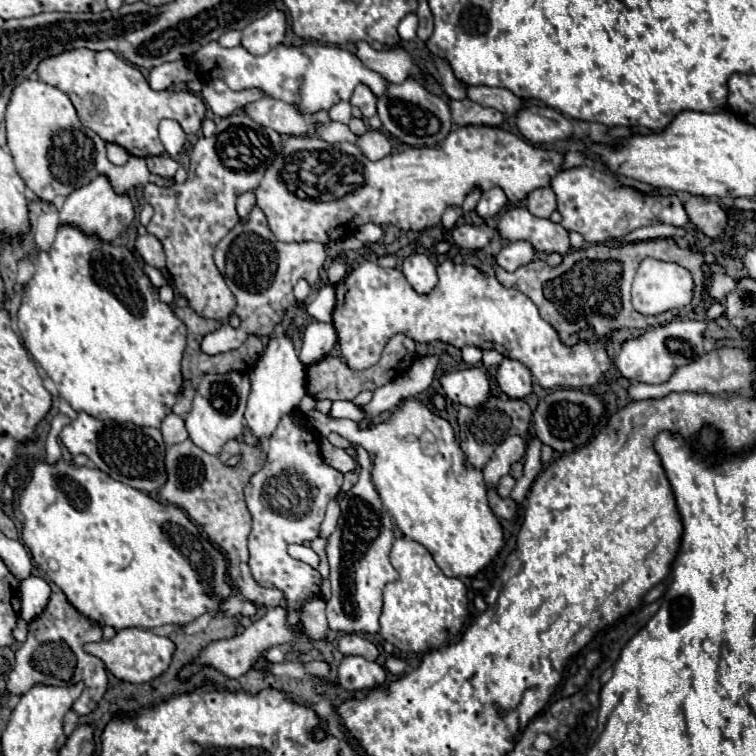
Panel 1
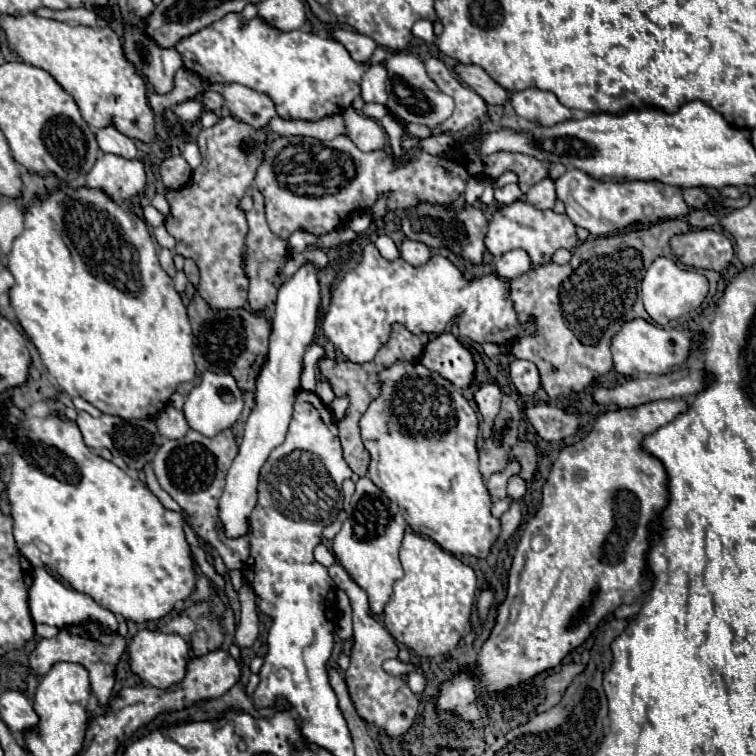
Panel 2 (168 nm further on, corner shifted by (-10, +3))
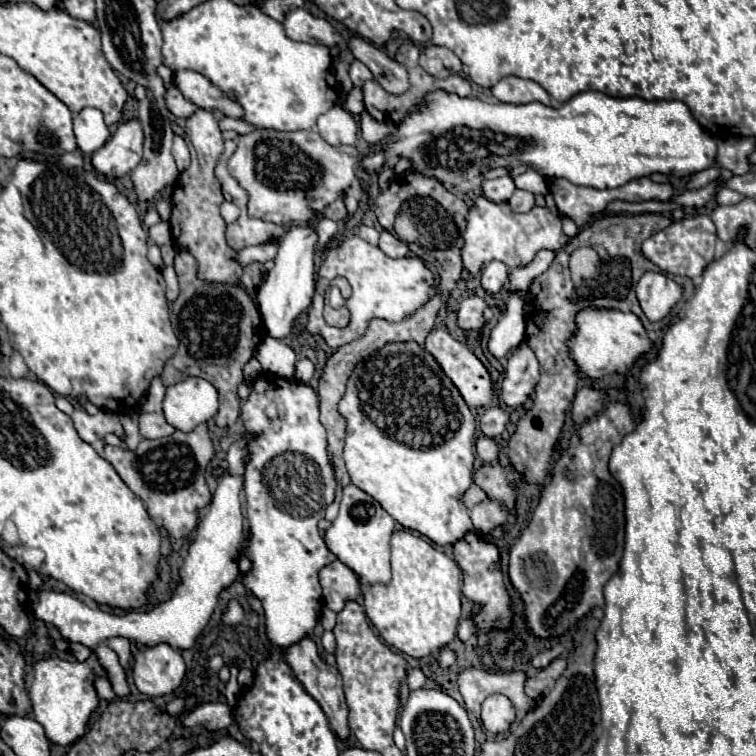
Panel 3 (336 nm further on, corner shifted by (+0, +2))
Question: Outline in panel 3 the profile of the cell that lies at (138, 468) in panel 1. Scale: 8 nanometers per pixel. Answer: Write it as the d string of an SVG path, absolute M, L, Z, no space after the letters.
M76 406L76 410L72 412L72 420L74 420L74 426L76 426L80 438L88 444L94 444L94 442L102 440L110 432L116 432L118 436L124 438L124 430L122 430L122 426L118 422L118 416L114 412L100 410L98 414L90 416L86 410Z

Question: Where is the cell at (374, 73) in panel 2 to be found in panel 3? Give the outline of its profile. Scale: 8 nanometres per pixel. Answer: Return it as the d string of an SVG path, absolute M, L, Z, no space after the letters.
M352 60L348 72L350 72L350 80L352 80L352 84L358 86L358 88L362 88L362 82L366 82L366 80L372 78L372 72L370 72L368 66L364 66L360 60Z

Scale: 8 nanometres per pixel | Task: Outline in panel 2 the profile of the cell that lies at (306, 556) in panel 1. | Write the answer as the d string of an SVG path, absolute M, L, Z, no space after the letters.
M334 563L328 567L328 573L336 587L344 589L352 603L352 621L354 621L354 647L350 655L350 667L346 671L346 685L352 697L352 703L360 717L368 723L376 723L382 727L390 737L400 737L406 729L410 729L416 711L418 711L418 699L406 685L402 677L392 677L382 669L382 663L390 657L398 657L398 645L394 637L370 615L368 611L368 597L366 593L348 577L342 565Z

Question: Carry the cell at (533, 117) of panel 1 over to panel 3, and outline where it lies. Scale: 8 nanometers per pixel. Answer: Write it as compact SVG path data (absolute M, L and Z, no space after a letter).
M506 76L498 84L492 86L492 94L500 102L514 102L514 104L526 104L526 102L546 102L550 104L550 94L534 80L524 80L518 76Z

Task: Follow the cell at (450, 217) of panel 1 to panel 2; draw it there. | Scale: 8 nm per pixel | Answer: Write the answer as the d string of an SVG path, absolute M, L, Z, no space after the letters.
M470 179L468 181L468 189L466 189L466 203L468 205L476 205L478 197L482 195L486 187L486 179Z

